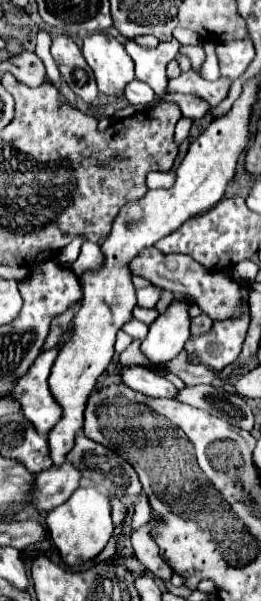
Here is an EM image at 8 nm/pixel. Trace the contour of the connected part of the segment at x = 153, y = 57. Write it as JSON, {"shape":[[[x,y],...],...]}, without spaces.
{"shape":[[[174,39],[172,43],[160,41],[158,47],[146,49],[134,41],[126,43],[128,55],[136,63],[136,77],[144,83],[148,83],[158,97],[166,93],[168,87],[168,77],[166,77],[166,65],[178,55],[178,49],[182,45]]]}

